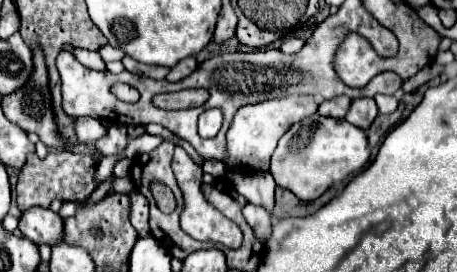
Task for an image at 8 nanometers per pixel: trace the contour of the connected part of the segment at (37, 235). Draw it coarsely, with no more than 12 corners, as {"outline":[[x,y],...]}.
{"outline":[[49,208],[23,212],[19,230],[37,246],[63,240],[63,220]]}

